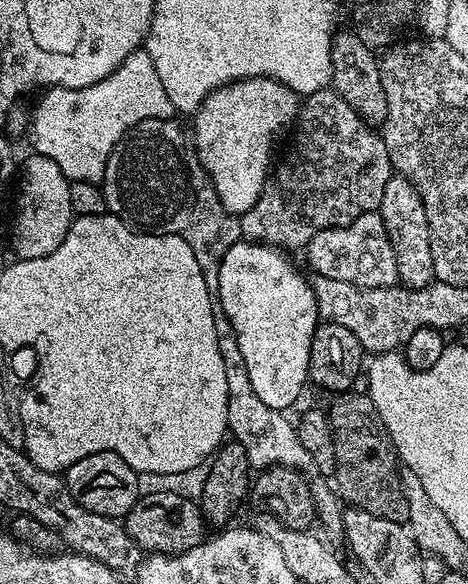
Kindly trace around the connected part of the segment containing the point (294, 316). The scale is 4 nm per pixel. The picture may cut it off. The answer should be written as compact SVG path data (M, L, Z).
M241 241L230 245L218 269L218 297L234 329L234 337L238 337L238 349L242 349L242 361L246 361L246 373L250 373L254 393L258 393L258 397L264 404L270 405L270 409L287 412L288 407L299 401L304 383L309 382L310 345L321 317L316 304L316 291L309 276L304 276L284 255L287 254L283 250L268 247L264 243Z

